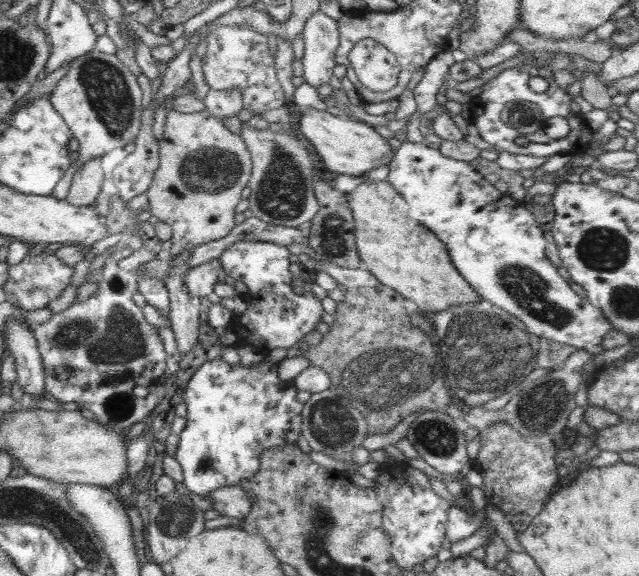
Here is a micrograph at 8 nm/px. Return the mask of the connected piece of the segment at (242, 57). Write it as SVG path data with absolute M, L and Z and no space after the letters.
M218 26L207 34L206 53L201 58L206 84L214 90L239 88L243 108L254 116L286 106L285 92L277 79L275 57L270 52L267 37L251 26Z

